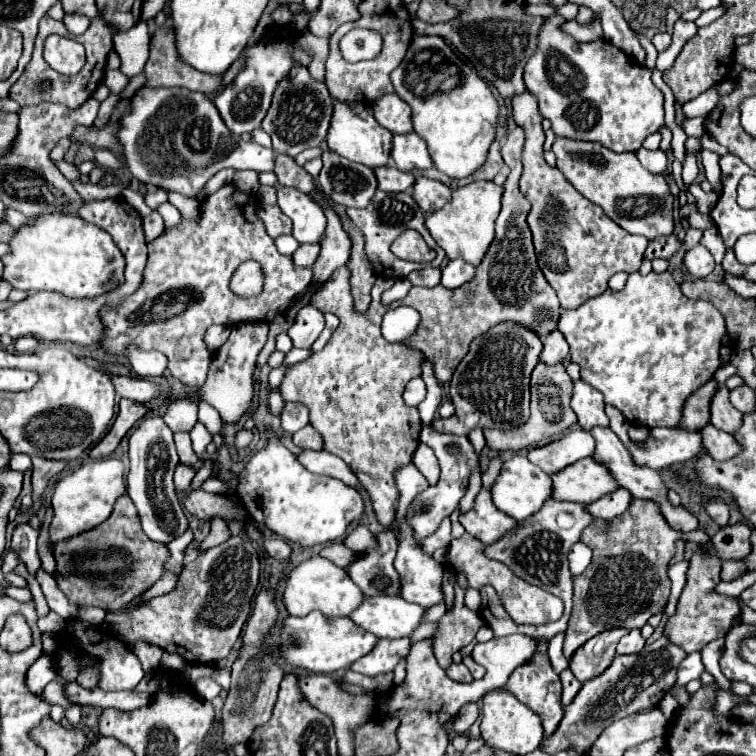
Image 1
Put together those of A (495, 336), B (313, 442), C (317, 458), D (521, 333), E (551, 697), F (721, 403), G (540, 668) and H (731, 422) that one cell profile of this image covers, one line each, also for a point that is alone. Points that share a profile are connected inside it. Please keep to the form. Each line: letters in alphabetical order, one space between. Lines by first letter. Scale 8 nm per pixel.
A D
B
C
E G
F H

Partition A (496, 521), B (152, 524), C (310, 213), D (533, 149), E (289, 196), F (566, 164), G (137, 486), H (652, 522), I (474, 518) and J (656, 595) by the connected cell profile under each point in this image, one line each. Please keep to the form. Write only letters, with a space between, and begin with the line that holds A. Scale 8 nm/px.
A I
B G
C E
D
F
H J

